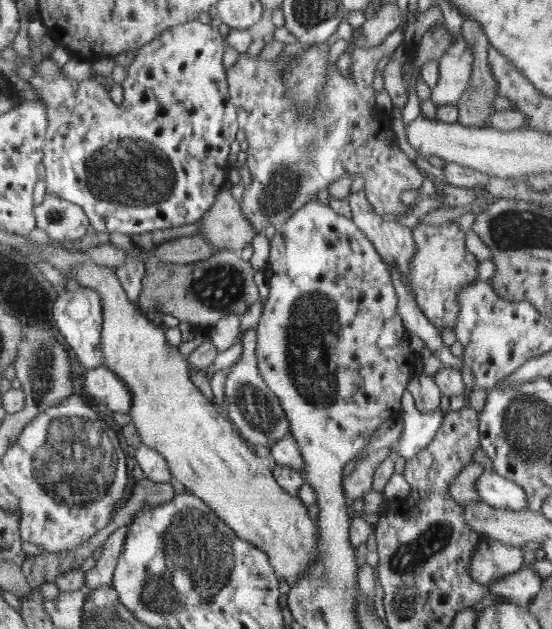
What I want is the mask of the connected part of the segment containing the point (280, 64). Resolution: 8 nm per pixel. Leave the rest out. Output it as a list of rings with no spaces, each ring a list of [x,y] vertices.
[[[400,27],[392,32],[379,46],[370,48],[357,47],[355,50],[355,64],[350,69],[350,77],[341,75],[335,62],[342,54],[349,50],[349,42],[339,39],[329,52],[328,85],[318,100],[318,108],[314,114],[299,112],[294,106],[294,94],[288,90],[284,83],[284,74],[288,66],[295,63],[297,55],[291,58],[261,60],[259,57],[247,58],[247,54],[238,55],[236,64],[228,68],[229,90],[232,101],[238,110],[240,128],[245,131],[248,142],[247,165],[251,172],[252,181],[243,192],[240,203],[243,214],[250,219],[251,224],[258,233],[263,233],[265,226],[272,224],[280,230],[284,224],[301,207],[319,194],[319,190],[327,188],[329,184],[343,180],[345,176],[362,174],[365,182],[364,189],[368,194],[370,203],[379,214],[406,214],[409,210],[407,204],[401,201],[403,192],[415,190],[423,184],[423,175],[419,169],[409,160],[409,156],[395,145],[391,138],[395,139],[393,132],[393,120],[389,112],[382,112],[375,102],[373,82],[376,77],[377,64],[383,58],[391,58],[396,50],[405,43],[405,29]]]

